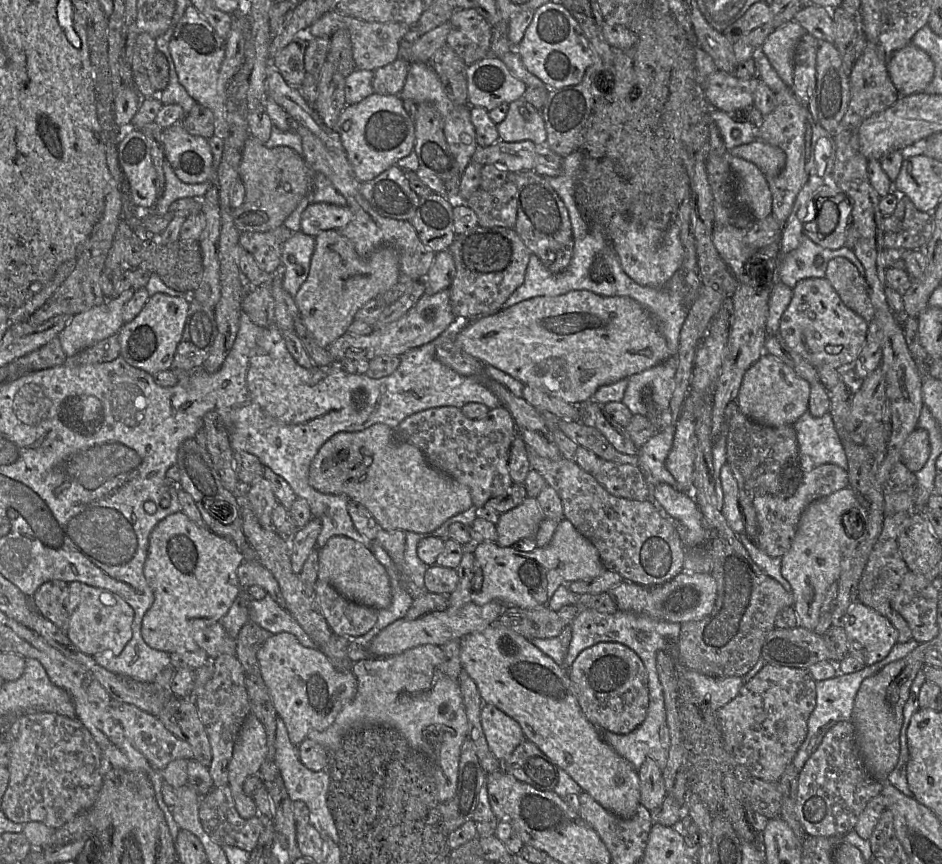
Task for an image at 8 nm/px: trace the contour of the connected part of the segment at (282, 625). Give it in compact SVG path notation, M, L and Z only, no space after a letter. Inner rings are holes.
M269 594L262 600L250 600L249 619L272 634L287 632L294 635L303 646L317 648L295 618L281 608Z

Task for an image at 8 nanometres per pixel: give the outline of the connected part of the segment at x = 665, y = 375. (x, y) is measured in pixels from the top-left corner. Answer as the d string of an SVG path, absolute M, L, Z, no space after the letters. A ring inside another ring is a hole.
M677 355L628 378L622 402L634 414L662 414L670 409L676 385Z

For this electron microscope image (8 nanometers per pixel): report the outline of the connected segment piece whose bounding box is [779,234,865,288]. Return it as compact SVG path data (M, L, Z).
M803 234L796 249L787 254L780 254L779 282L794 288L802 279L824 278L828 262L836 257L848 259L861 276L865 275L864 267L852 249L847 246L838 250L823 248Z

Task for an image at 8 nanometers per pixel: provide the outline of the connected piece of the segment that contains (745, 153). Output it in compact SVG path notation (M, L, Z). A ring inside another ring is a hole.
M759 139L734 147L729 152L757 165L766 178L779 175L786 164L786 154L781 148Z

